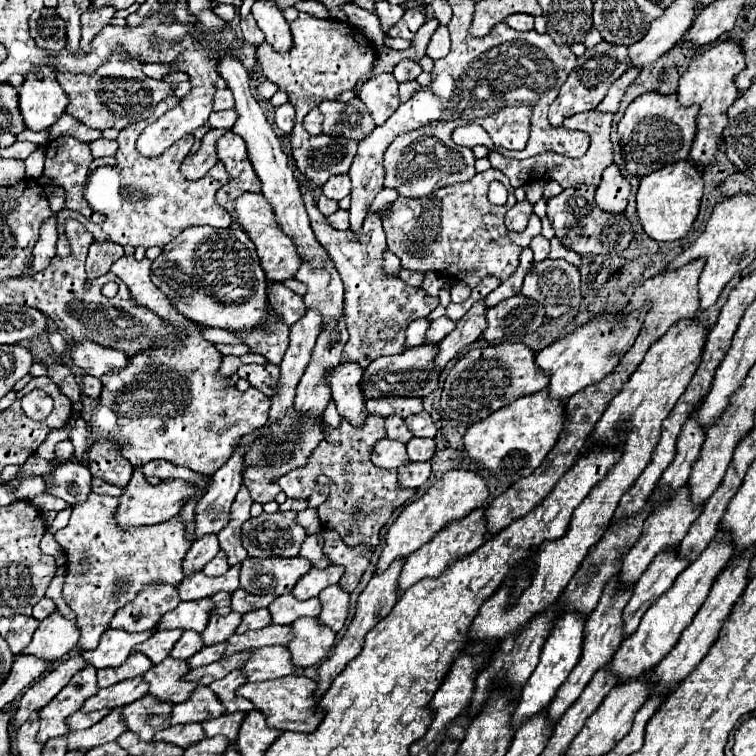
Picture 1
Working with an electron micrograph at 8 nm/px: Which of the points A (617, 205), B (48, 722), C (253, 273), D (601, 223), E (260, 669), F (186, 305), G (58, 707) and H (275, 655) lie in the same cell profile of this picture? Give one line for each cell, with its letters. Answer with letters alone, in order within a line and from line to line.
A
B G
C F
D
E H

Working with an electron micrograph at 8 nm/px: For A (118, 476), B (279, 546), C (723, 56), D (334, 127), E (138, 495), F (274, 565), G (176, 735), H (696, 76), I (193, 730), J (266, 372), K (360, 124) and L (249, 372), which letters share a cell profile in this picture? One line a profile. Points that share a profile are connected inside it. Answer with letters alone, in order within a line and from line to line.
A
B
C H
D K
E
F
G I
J L

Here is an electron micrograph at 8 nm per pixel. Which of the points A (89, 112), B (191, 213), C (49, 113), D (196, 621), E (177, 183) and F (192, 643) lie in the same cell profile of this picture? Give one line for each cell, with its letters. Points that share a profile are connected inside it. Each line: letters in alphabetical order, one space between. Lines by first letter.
A
B E
C
D
F

